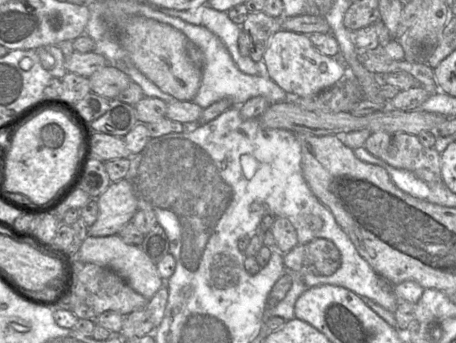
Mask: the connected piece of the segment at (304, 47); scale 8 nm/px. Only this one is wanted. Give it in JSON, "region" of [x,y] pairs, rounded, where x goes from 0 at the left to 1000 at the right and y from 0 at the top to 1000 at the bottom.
{"region":[[[616,85],[590,120],[577,163],[588,216],[632,277],[678,283],[750,236],[763,201],[741,166],[706,160],[684,128],[675,102]]]}

